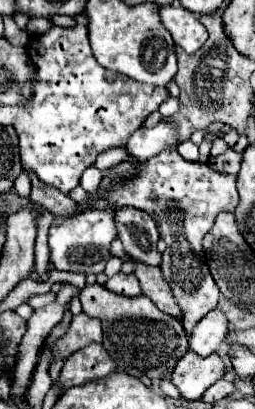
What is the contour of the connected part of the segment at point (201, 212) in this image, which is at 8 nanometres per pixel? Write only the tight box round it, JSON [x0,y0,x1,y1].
[92,149,238,335]

